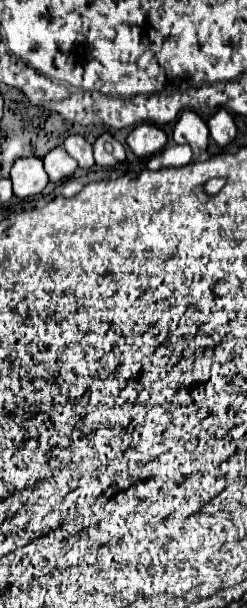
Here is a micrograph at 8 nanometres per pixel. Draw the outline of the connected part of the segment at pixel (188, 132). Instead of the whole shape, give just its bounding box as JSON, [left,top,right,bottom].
[175,110,209,156]

